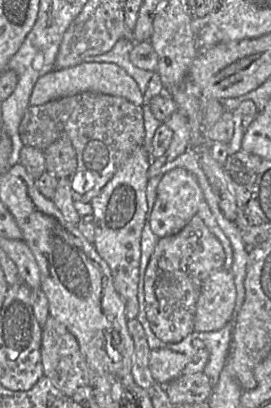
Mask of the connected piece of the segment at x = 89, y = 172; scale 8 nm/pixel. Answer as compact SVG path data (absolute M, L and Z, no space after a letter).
M79 93L30 106L19 126L19 137L24 146L41 150L57 139L68 138L77 156L77 170L67 177L71 178L72 197L74 201L90 203L132 152L144 145L144 109L122 97Z

